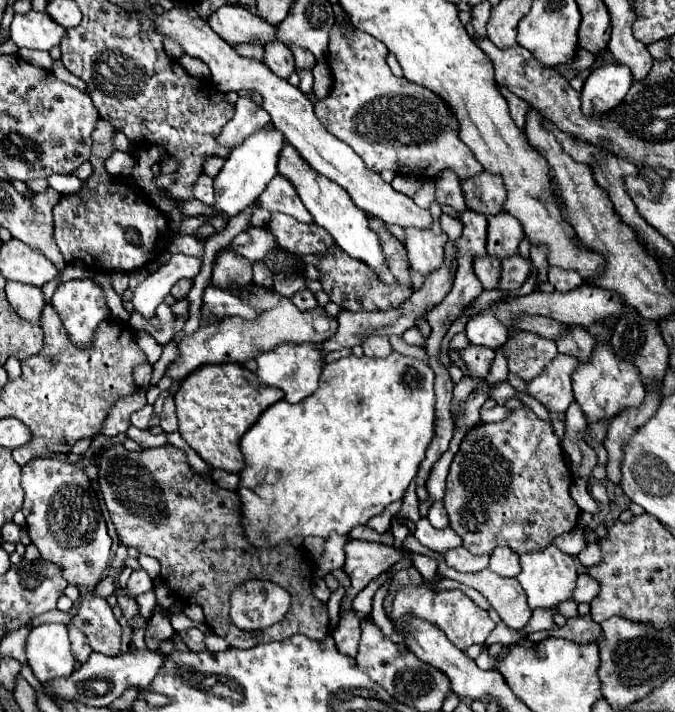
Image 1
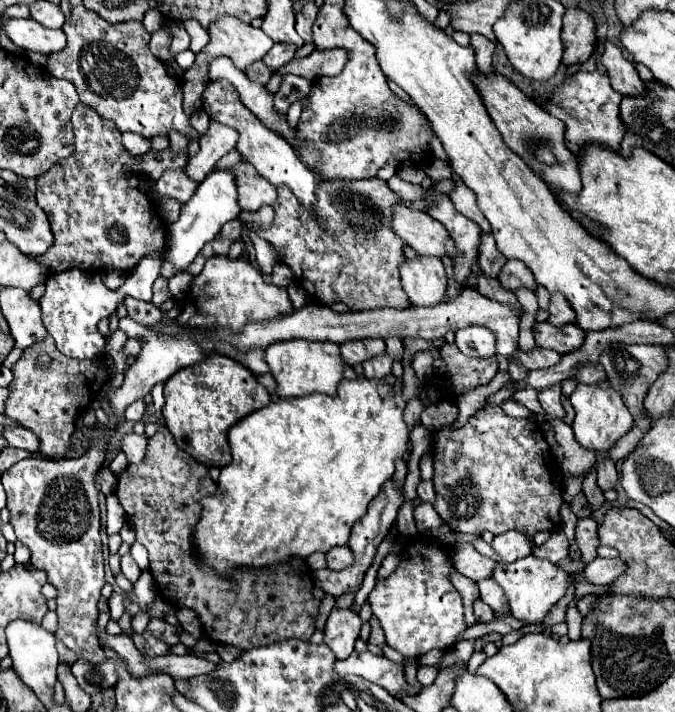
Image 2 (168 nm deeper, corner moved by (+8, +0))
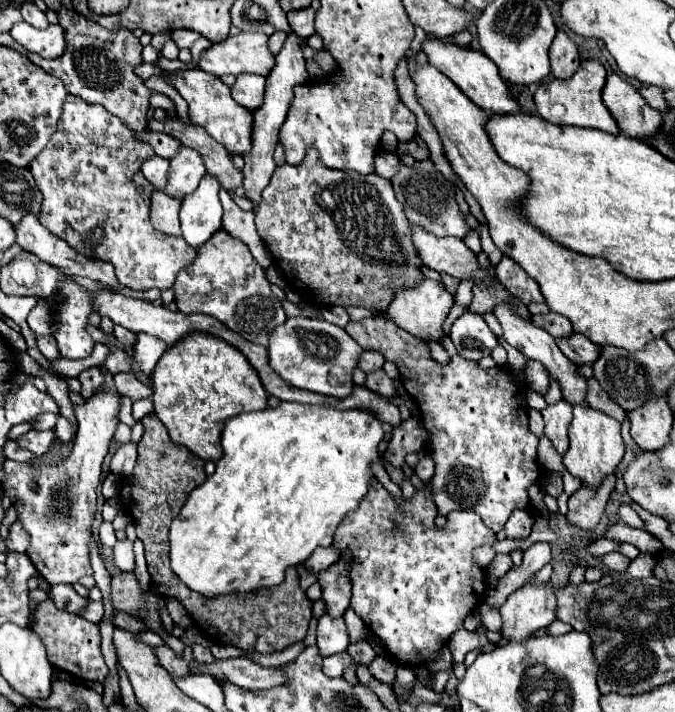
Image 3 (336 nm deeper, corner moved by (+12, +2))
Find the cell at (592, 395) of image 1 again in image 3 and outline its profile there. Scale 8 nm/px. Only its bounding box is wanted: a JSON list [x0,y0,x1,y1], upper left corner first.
[564,405,624,491]

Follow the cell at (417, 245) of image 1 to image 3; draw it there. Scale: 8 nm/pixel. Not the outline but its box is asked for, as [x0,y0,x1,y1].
[384,279,454,343]

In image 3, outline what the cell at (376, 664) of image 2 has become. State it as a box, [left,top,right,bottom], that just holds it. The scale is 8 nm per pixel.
[322,653,350,677]

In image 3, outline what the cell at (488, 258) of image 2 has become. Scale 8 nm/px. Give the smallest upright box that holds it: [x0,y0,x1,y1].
[468,283,512,315]

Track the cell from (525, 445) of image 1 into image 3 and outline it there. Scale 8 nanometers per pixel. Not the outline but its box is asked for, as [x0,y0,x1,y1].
[346,315,540,531]

